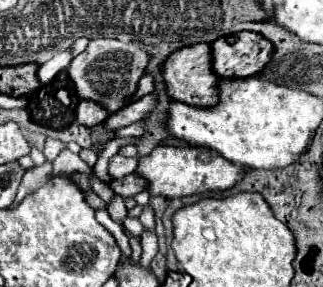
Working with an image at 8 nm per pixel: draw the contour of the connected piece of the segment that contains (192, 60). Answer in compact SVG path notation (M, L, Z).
M206 43L190 45L180 51L176 51L166 63L164 63L164 81L168 85L168 93L186 105L192 107L214 107L218 105L218 75L212 69L212 49Z

